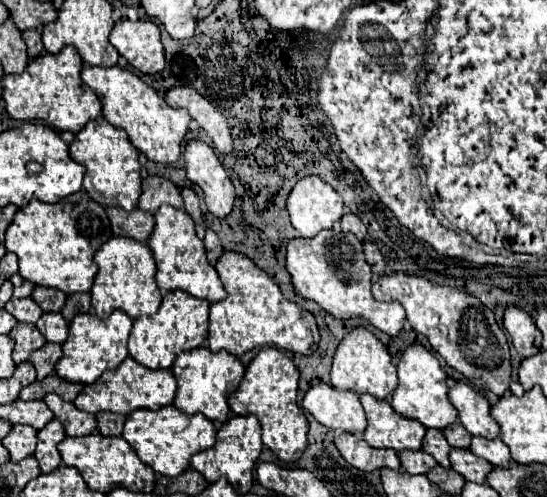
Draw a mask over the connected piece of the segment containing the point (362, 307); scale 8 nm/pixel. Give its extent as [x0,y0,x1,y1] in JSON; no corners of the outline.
[286,230,406,336]

